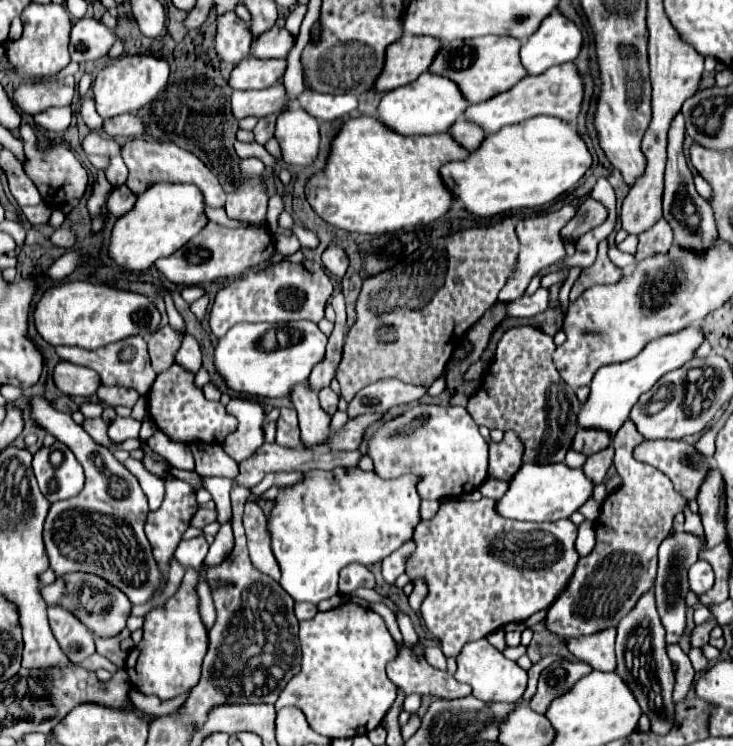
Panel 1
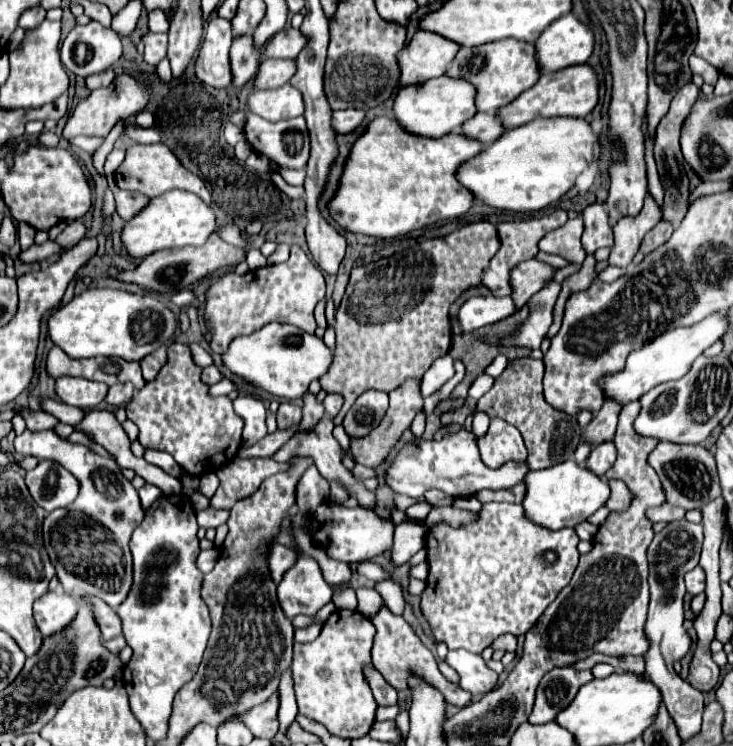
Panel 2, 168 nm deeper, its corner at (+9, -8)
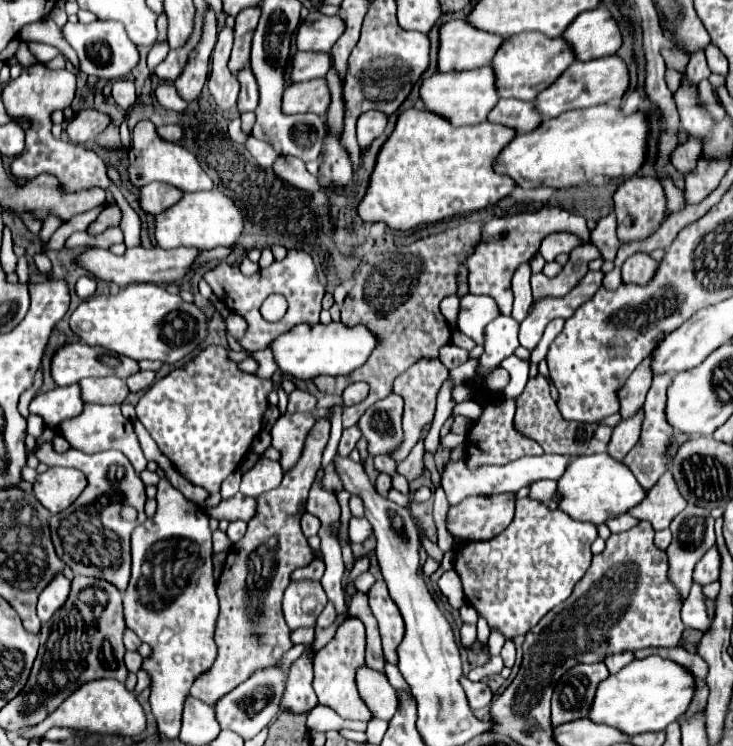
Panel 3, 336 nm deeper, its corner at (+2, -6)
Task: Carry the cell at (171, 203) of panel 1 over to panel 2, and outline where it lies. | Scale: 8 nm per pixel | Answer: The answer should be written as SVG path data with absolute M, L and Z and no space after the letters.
M166 191L164 195L152 197L148 207L144 207L138 215L134 215L120 233L122 247L132 259L144 259L160 249L168 247L186 247L186 245L202 245L208 235L216 229L216 219L212 209L196 195L188 191Z

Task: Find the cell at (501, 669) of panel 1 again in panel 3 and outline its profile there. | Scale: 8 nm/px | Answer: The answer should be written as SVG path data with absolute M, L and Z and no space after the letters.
M463 623L463 627L461 627L461 643L465 647L469 647L469 645L475 643L475 639L477 639L477 625Z

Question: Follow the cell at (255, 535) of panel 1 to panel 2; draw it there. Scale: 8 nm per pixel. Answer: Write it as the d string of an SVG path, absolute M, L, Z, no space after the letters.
M272 541L268 545L268 569L272 571L272 581L280 583L284 571L288 567L292 567L292 563L296 561L296 553L276 541Z

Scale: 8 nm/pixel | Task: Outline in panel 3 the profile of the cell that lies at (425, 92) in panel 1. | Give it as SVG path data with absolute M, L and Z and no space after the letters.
M489 65L469 71L453 71L453 73L437 73L423 81L421 99L425 109L449 119L453 125L477 125L487 121L487 113L497 105L499 93L495 89L495 73Z

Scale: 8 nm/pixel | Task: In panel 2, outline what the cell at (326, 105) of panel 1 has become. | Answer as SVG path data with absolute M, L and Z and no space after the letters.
M344 109L344 111L332 111L332 127L336 127L338 133L350 133L354 131L364 119L364 111L360 109Z

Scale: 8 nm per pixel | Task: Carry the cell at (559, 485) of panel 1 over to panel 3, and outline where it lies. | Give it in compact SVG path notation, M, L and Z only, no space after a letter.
M607 453L577 457L559 479L557 491L563 495L559 509L563 509L569 517L577 521L589 521L595 525L627 513L627 509L639 505L639 501L647 497L647 491L639 485L631 469L623 461L617 461Z

